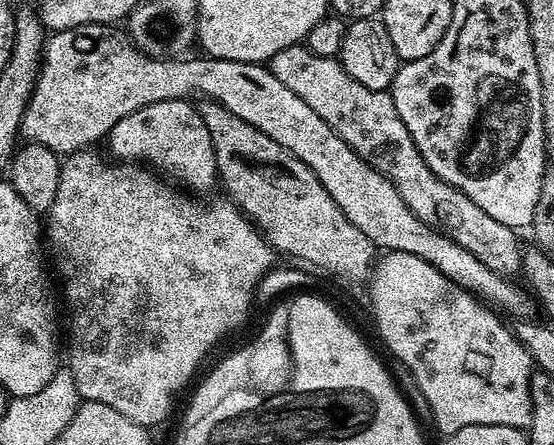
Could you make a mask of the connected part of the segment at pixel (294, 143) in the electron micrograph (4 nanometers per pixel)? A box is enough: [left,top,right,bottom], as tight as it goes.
[19,24,533,318]

